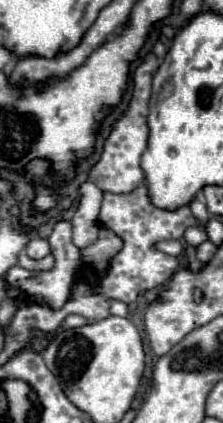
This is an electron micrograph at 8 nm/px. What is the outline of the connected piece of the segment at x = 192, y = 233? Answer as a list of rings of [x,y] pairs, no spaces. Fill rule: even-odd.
[[[190,226],[186,230],[186,234],[184,234],[184,240],[186,240],[188,246],[194,246],[196,248],[198,244],[202,244],[206,240],[206,232],[204,232],[202,226]]]

